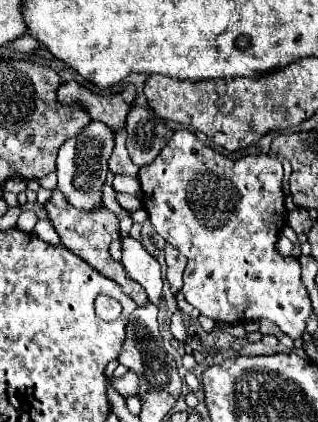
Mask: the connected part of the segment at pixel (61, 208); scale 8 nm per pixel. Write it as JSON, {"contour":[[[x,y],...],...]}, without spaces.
{"contour":[[[55,188],[51,200],[45,204],[45,210],[47,210],[49,220],[53,222],[57,234],[59,234],[59,238],[61,238],[61,244],[63,244],[67,250],[71,250],[73,254],[77,254],[79,258],[83,258],[87,264],[91,264],[91,266],[93,266],[97,272],[101,272],[103,276],[115,280],[115,282],[123,288],[123,292],[129,294],[139,306],[145,306],[145,304],[147,304],[147,294],[145,294],[145,290],[143,290],[135,280],[131,280],[131,278],[127,276],[123,264],[117,262],[117,260],[113,260],[111,254],[109,254],[109,242],[119,236],[119,222],[117,222],[117,218],[115,218],[107,208],[103,208],[103,210],[93,210],[91,214],[81,214],[81,212],[75,210],[71,204],[67,204],[65,198],[63,198],[63,194],[59,194],[59,190]]]}

